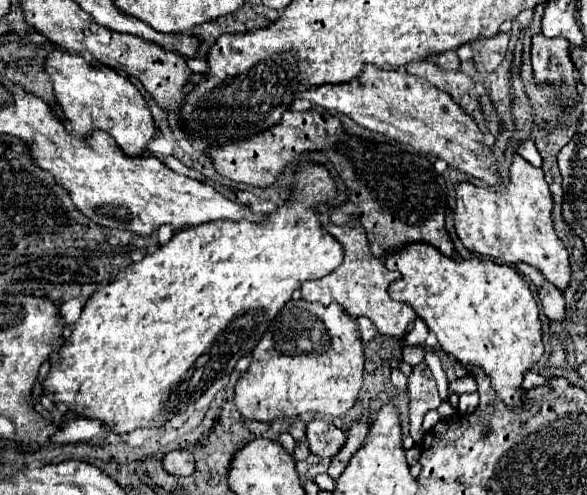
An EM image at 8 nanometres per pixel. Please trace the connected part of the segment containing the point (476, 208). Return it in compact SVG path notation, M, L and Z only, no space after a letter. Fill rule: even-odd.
M520 155L512 157L510 181L506 187L488 189L472 185L468 181L456 185L454 229L458 239L468 251L508 265L524 261L540 269L544 277L558 289L568 287L570 281L568 251L554 233L552 197L548 191L548 183L544 181L544 171L532 167Z

